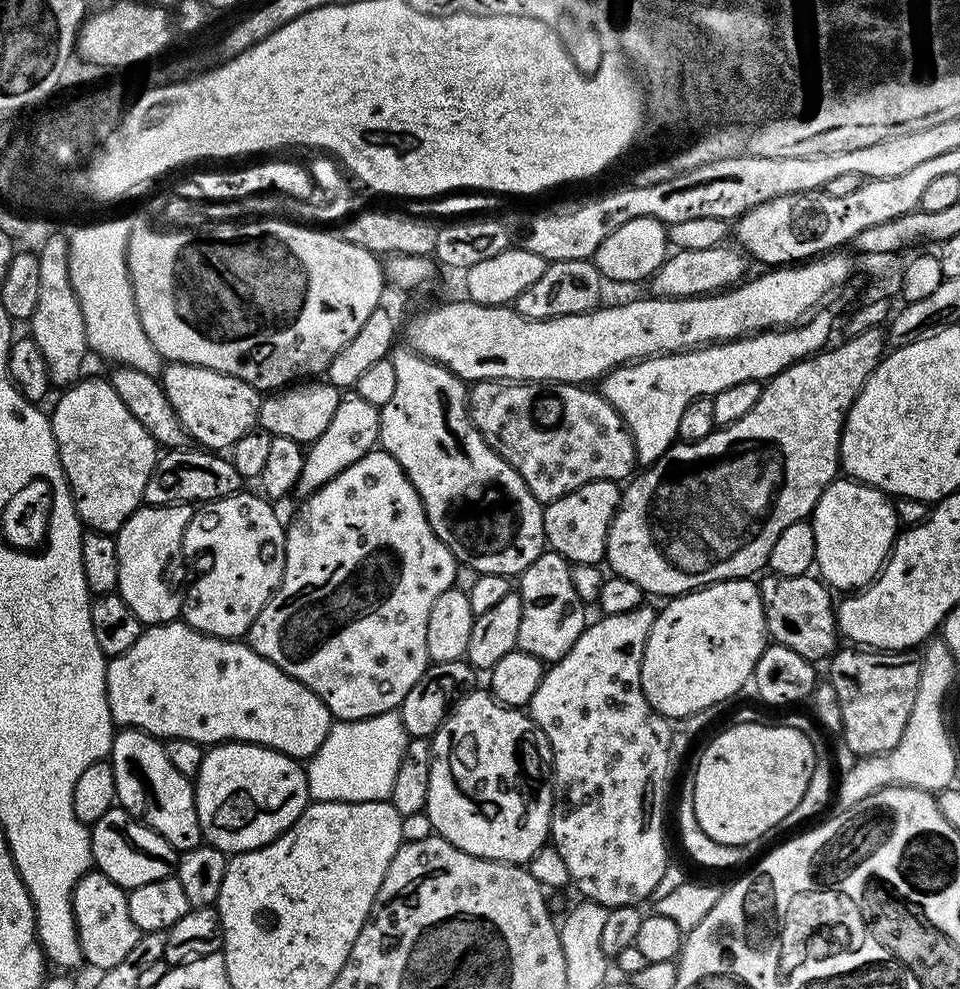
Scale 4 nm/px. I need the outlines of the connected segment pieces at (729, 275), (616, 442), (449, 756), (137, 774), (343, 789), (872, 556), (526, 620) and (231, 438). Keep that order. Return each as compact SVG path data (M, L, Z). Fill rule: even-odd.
M721 242L704 249L677 249L665 257L662 266L654 272L648 286L655 299L680 299L684 296L711 295L737 285L746 275L749 257L737 245Z
M477 380L468 390L468 413L482 438L524 479L530 494L541 502L557 500L595 480L624 482L637 471L636 443L624 419L599 391L559 382Z
M473 690L467 692L463 698L452 705L444 721L440 723L440 728L430 738L432 746L432 761L430 762L430 782L428 783L428 802L426 811L432 830L435 835L442 837L443 840L449 840L458 850L466 854L474 854L483 860L497 860L503 864L527 865L528 861L538 854L540 848L549 843L550 833L552 831L552 809L554 807L554 769L552 766L552 747L542 734L542 730L532 721L531 715L527 711L519 708L507 708L492 697L491 691Z
M120 728L112 737L110 763L119 807L166 838L177 853L194 850L201 844L193 781L178 774L170 758L166 758L164 744L157 737L137 728Z
M399 711L333 723L326 734L326 742L318 746L306 764L309 797L313 801L387 801L392 794L394 774L398 774L398 762L402 762L409 739L400 721Z
M837 478L828 485L822 498L818 498L810 523L814 530L814 546L816 547L815 571L829 589L841 588L841 593L844 594L851 594L862 589L876 579L881 568L887 564L888 555L892 553L892 546L896 543L898 535L895 503L877 488L851 478Z
M551 550L541 552L540 556L534 558L534 562L530 562L530 566L526 566L526 570L520 573L518 591L522 598L522 622L518 626L517 649L526 654L534 654L534 658L545 662L561 660L570 650L570 646L578 642L586 627L586 619L584 620L586 606L582 598L578 598L578 590L574 590L569 561L563 560L558 553Z
M172 362L163 369L162 383L174 414L178 414L189 437L197 440L201 449L231 449L232 444L242 438L242 434L257 427L261 393L238 378L202 366Z

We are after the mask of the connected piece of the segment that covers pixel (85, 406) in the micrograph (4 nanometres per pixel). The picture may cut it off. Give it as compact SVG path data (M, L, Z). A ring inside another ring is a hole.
M81 378L75 384L69 384L59 393L56 409L51 409L50 419L54 442L58 446L58 458L68 479L68 489L72 492L72 501L80 516L80 523L85 529L93 532L115 534L130 519L137 508L144 504L146 482L150 482L150 474L158 459L158 445L150 434L146 434L146 426L126 410L126 402L118 398L112 388L111 379L87 380Z

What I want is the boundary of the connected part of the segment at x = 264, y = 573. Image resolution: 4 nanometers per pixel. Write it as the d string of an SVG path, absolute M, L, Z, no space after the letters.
M241 490L235 492L233 496L226 498L218 498L217 500L207 501L193 511L190 522L184 531L183 551L188 552L209 552L212 555L212 565L193 582L182 596L182 620L183 623L189 624L194 630L205 632L208 636L216 636L219 640L235 640L237 638L247 637L250 626L254 622L254 618L258 618L258 614L262 610L262 606L266 606L266 602L276 593L277 586L280 585L280 579L284 573L284 559L286 558L286 550L284 549L284 534L286 531L285 521L280 521L280 516L271 508L272 505L263 495L255 496L252 492Z

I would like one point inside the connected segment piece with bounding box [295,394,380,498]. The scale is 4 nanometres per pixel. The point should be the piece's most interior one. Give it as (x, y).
(354, 430)

